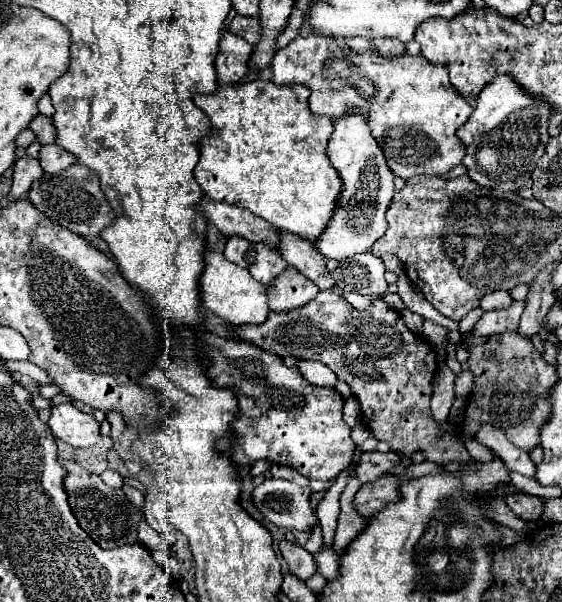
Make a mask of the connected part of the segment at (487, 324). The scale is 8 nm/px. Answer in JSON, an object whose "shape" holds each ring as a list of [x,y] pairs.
{"shape":[[[514,301],[504,311],[488,311],[488,313],[484,313],[480,317],[480,321],[476,323],[476,329],[474,329],[472,335],[488,337],[488,335],[494,335],[494,333],[514,331],[518,327],[522,309],[524,309],[524,301]]]}

